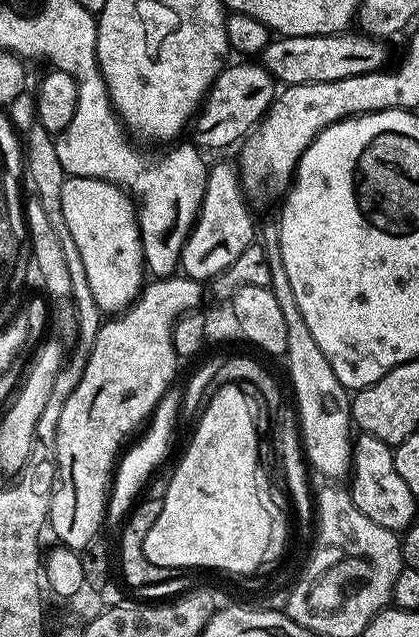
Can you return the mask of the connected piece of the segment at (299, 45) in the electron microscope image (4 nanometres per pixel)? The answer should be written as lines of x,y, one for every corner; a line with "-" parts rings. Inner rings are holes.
358,31
327,33
326,35
294,35
293,37
277,36
269,41
268,46
258,54
259,64
281,86
305,85
306,83
334,83
347,77
364,77
367,73
377,73
389,64
388,49
383,40
365,37

